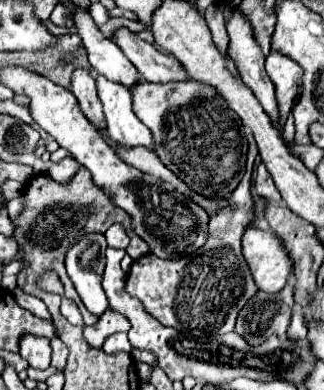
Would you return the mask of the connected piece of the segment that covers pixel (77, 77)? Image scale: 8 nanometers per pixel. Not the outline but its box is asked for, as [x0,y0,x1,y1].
[71,67,105,129]

